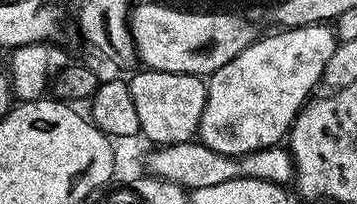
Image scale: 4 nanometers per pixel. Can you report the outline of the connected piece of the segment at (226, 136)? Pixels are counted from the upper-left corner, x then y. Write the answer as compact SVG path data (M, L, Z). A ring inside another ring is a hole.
M316 25L313 27L293 27L290 29L276 30L276 35L267 35L256 38L255 42L248 45L241 53L237 53L237 57L233 57L233 61L229 61L229 65L221 65L221 69L217 69L206 80L207 84L207 100L205 101L205 109L201 113L201 121L199 122L199 133L197 136L198 142L204 143L209 149L213 149L222 155L234 155L236 157L241 155L249 155L254 151L260 151L266 147L274 147L280 142L279 139L288 134L291 130L291 125L295 118L299 116L300 111L303 110L305 104L312 98L315 86L320 86L323 70L329 61L329 57L333 57L337 46L336 32L327 25Z

